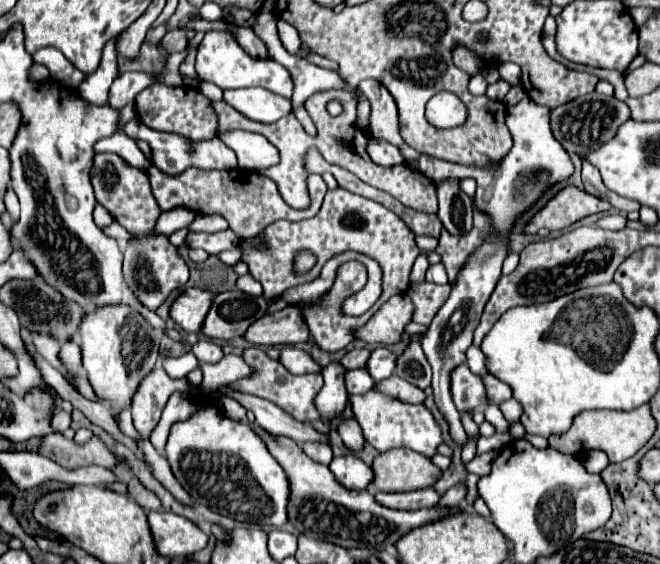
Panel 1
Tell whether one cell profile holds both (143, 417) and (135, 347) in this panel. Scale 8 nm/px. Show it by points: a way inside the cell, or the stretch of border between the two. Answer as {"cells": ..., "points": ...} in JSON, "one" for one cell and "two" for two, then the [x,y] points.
{"cells":"two","points":[[130,410],[132,398],[136,395],[140,384],[152,372],[155,365],[160,362]]}

